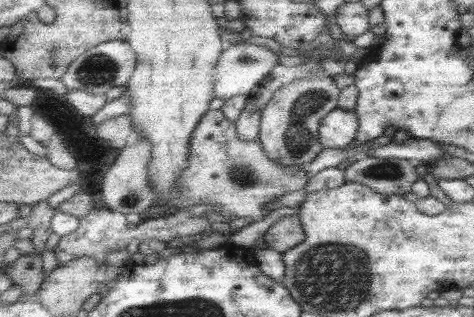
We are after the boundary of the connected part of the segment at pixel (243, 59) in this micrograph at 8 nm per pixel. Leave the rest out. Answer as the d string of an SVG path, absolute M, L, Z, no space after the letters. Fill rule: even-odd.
M250 41L238 43L238 45L225 45L223 53L218 57L216 66L212 73L214 79L214 97L222 100L228 100L236 95L250 95L266 77L279 65L279 58L274 51L266 47L254 45Z

